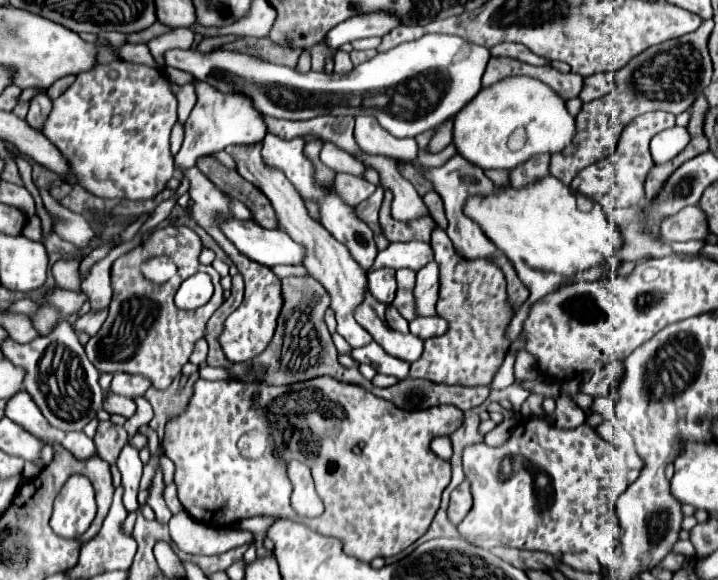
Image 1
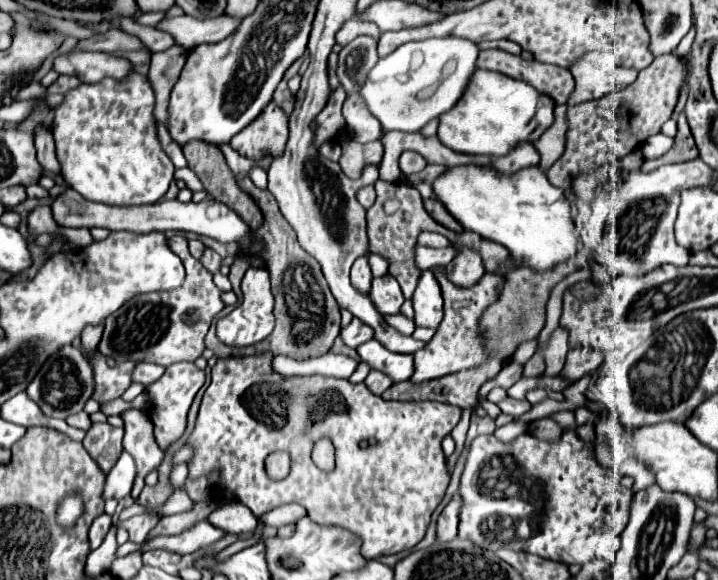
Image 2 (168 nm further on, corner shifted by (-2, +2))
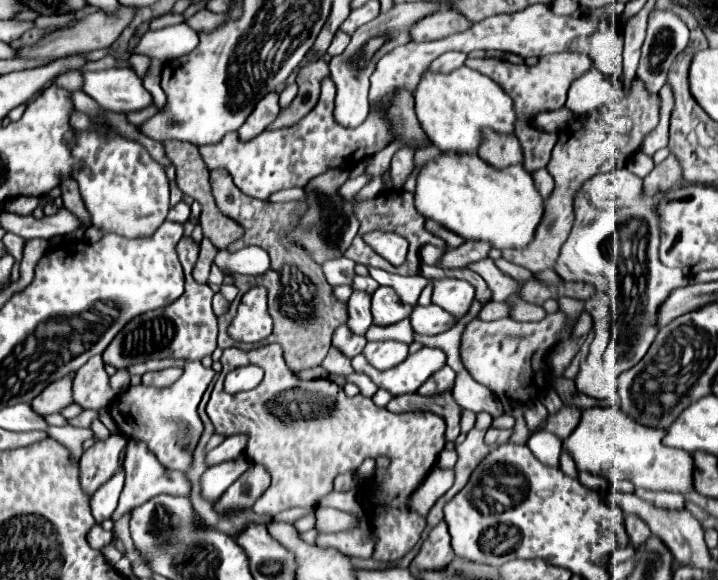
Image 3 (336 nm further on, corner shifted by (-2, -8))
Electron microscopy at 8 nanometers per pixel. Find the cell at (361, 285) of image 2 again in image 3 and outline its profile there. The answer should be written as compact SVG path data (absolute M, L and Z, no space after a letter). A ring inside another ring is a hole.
M352 292L350 300L348 300L348 322L346 322L346 326L354 334L366 334L370 324L372 324L370 294L366 294L366 292Z

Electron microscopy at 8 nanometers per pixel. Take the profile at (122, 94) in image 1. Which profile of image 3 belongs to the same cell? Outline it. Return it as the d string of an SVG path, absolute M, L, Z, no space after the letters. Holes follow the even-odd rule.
M112 128L108 136L100 136L98 132L76 132L72 154L84 162L74 176L94 226L124 238L146 238L160 228L170 210L168 178L164 168L152 160L140 144L118 136Z

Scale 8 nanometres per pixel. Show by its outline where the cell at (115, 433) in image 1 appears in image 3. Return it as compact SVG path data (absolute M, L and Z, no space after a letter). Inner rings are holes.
M116 434L108 440L96 440L96 444L82 454L78 468L84 494L94 494L112 474L118 472L120 450L126 442L128 440L122 434Z

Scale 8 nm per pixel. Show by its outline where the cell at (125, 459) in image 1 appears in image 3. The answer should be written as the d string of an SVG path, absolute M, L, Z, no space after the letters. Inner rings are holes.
M116 472L106 484L102 484L100 490L96 490L90 498L90 508L96 524L102 524L106 518L112 516L112 512L118 506L120 492L124 488L124 472Z

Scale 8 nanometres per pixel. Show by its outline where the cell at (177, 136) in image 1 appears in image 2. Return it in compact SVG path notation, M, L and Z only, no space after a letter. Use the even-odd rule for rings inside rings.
M172 46L166 52L152 54L152 64L148 78L156 92L156 104L154 108L155 118L167 126L168 105L172 86L176 84L176 78L180 76L180 70L186 62L186 50L182 46Z

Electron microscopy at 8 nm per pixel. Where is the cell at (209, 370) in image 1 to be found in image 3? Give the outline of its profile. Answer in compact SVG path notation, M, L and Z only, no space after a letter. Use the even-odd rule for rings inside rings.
M352 372L352 374L346 376L346 378L348 378L348 382L354 382L366 398L372 398L372 396L376 394L376 390L378 390L376 384L372 384L372 380L370 380L368 376L364 376L364 374L356 374L356 372Z

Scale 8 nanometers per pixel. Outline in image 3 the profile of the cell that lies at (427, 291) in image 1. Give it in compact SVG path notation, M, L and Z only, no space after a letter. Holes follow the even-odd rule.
M430 304L426 308L416 306L414 312L412 312L412 316L410 316L410 324L412 324L414 332L434 336L434 334L450 330L456 324L456 320L446 310L442 310L440 306Z

